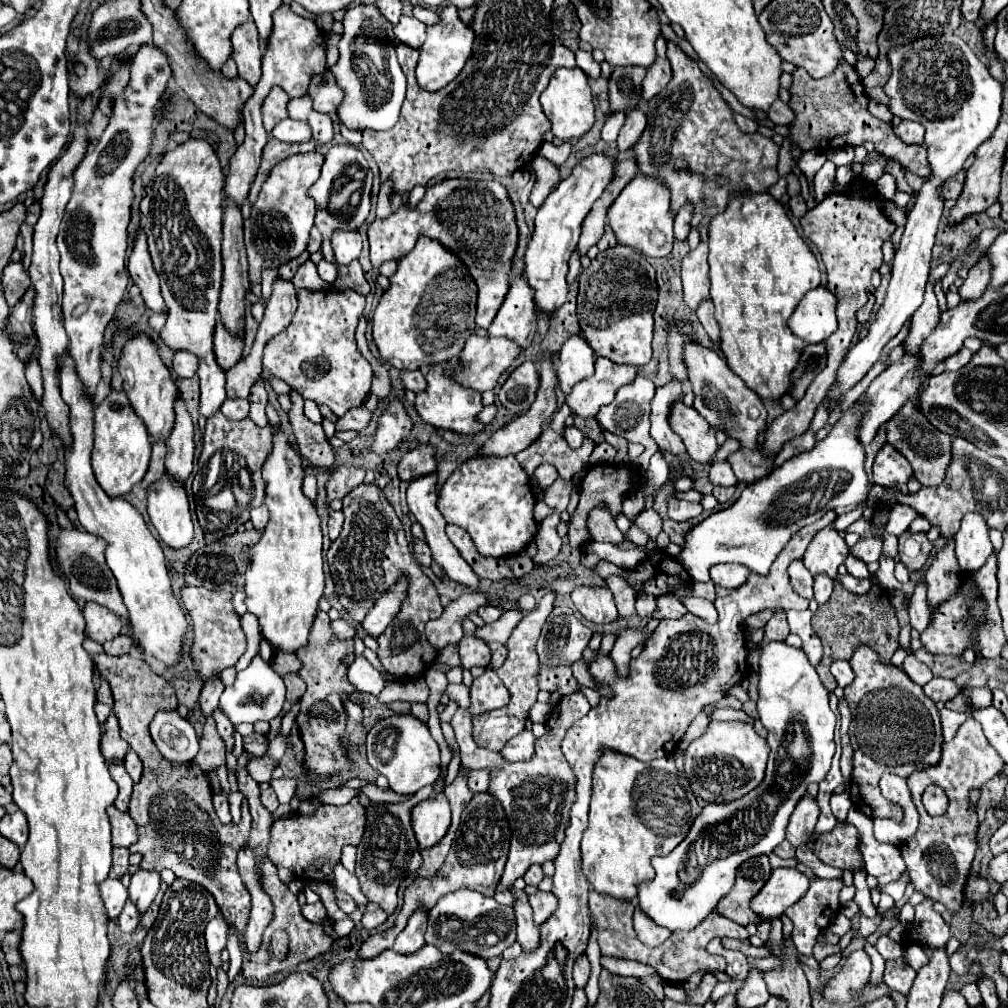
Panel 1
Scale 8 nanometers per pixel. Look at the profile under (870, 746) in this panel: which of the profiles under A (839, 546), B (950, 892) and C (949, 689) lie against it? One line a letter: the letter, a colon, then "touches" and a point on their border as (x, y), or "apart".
A: apart
B: touches (928, 766)
C: touches (926, 695)

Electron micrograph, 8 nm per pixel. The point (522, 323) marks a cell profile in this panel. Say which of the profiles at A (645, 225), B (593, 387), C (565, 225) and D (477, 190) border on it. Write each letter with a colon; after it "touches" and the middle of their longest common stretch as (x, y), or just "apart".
A: apart
B: apart
C: touches (533, 294)
D: touches (501, 304)

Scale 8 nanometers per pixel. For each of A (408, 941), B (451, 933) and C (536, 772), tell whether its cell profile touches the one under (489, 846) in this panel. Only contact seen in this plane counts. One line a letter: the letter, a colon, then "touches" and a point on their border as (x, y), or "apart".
A: touches (406, 924)
B: touches (457, 890)
C: touches (508, 826)

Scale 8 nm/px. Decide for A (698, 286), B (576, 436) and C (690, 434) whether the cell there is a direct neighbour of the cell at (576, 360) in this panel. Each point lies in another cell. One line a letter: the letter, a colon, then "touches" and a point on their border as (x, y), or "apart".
A: apart
B: apart
C: apart

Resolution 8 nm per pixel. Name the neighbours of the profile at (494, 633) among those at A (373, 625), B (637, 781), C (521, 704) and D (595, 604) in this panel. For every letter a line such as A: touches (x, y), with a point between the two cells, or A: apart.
A: apart
B: apart
C: touches (514, 628)
D: apart

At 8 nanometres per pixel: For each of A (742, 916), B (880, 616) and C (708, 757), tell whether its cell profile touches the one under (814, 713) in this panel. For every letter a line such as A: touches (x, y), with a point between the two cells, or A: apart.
A: touches (735, 878)
B: touches (820, 680)
C: touches (757, 786)

